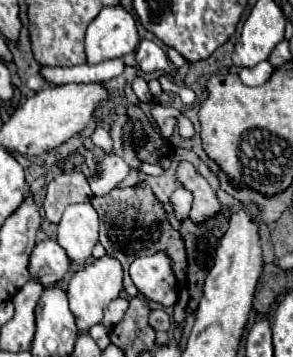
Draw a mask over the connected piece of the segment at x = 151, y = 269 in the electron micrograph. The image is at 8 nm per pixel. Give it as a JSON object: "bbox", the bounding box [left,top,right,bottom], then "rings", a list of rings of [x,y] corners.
{"bbox":[130,252,178,306],"rings":[[[166,252],[136,258],[130,266],[130,278],[146,298],[162,306],[176,304],[178,282],[172,270],[172,260]]]}

